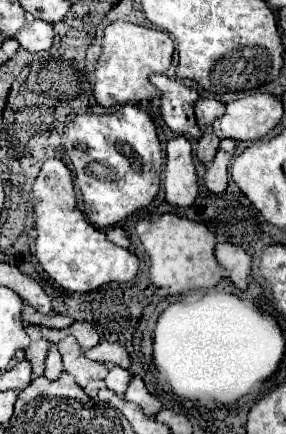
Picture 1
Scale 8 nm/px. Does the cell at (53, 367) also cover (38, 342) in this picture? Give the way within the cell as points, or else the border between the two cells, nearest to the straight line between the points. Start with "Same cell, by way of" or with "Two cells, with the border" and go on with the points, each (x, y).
Two cells, with the border (44, 375), (45, 361), (48, 355), (48, 350), (51, 348), (51, 343)

